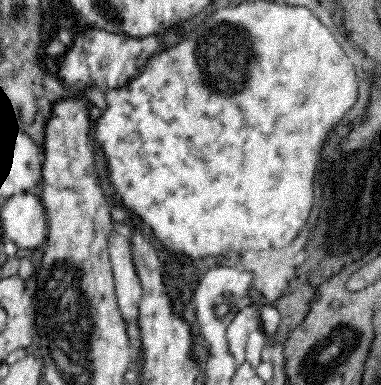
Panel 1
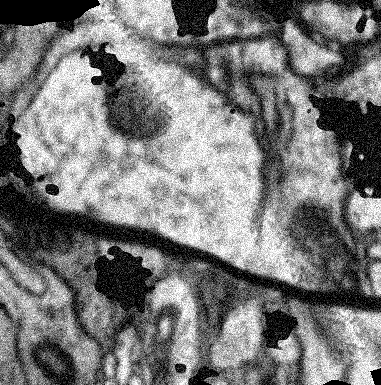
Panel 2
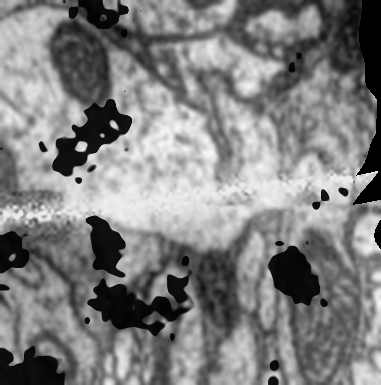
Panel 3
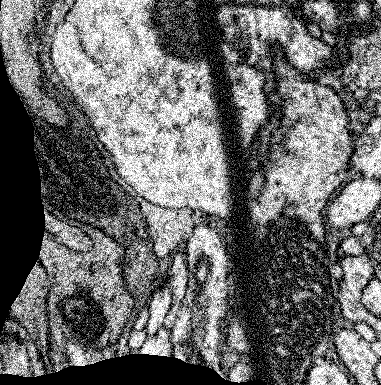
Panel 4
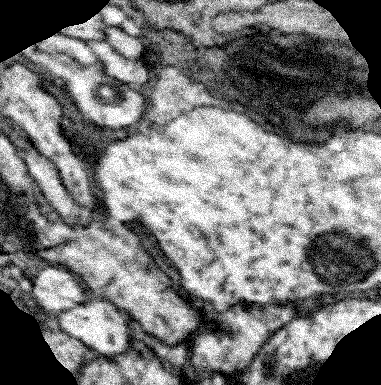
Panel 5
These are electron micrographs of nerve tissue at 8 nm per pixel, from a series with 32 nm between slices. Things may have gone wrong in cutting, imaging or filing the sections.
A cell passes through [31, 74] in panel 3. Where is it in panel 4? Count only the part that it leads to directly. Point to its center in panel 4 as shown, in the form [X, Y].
[202, 115]

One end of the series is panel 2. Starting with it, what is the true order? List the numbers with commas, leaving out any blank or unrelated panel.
2, 3, 4, 5, 1

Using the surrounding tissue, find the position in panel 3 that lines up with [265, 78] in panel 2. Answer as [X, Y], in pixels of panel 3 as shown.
[215, 74]

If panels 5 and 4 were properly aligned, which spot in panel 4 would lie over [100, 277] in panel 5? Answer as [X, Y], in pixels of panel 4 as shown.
[321, 182]

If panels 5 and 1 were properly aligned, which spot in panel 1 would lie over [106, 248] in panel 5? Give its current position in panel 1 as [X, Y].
[81, 213]

